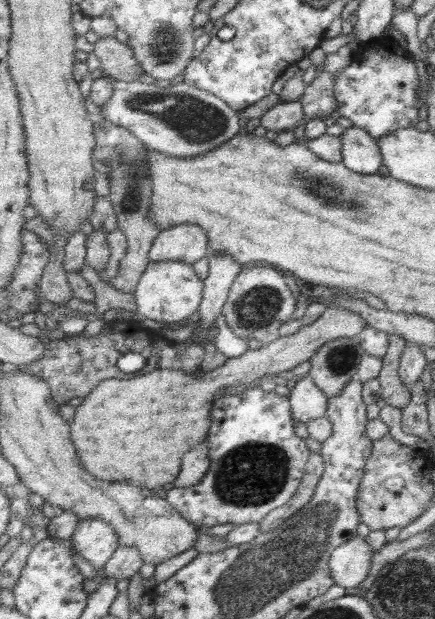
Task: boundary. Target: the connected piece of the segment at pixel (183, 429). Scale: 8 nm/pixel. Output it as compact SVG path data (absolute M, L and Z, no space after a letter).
M330 306L321 319L305 326L291 335L280 336L277 341L268 342L259 349L250 349L241 357L231 358L226 365L222 365L213 372L201 375L193 375L185 370L159 370L143 377L135 379L106 379L103 385L95 389L85 401L85 405L79 407L77 419L73 421L73 437L75 445L79 449L79 455L83 457L83 463L91 473L97 477L109 479L109 481L141 481L143 487L165 487L173 483L181 469L183 469L183 457L203 443L209 437L211 431L211 411L219 397L227 393L227 387L233 385L247 385L255 379L268 379L269 375L279 375L281 371L295 369L295 366L310 361L316 353L329 342L339 338L356 339L368 325L360 313L343 307Z

